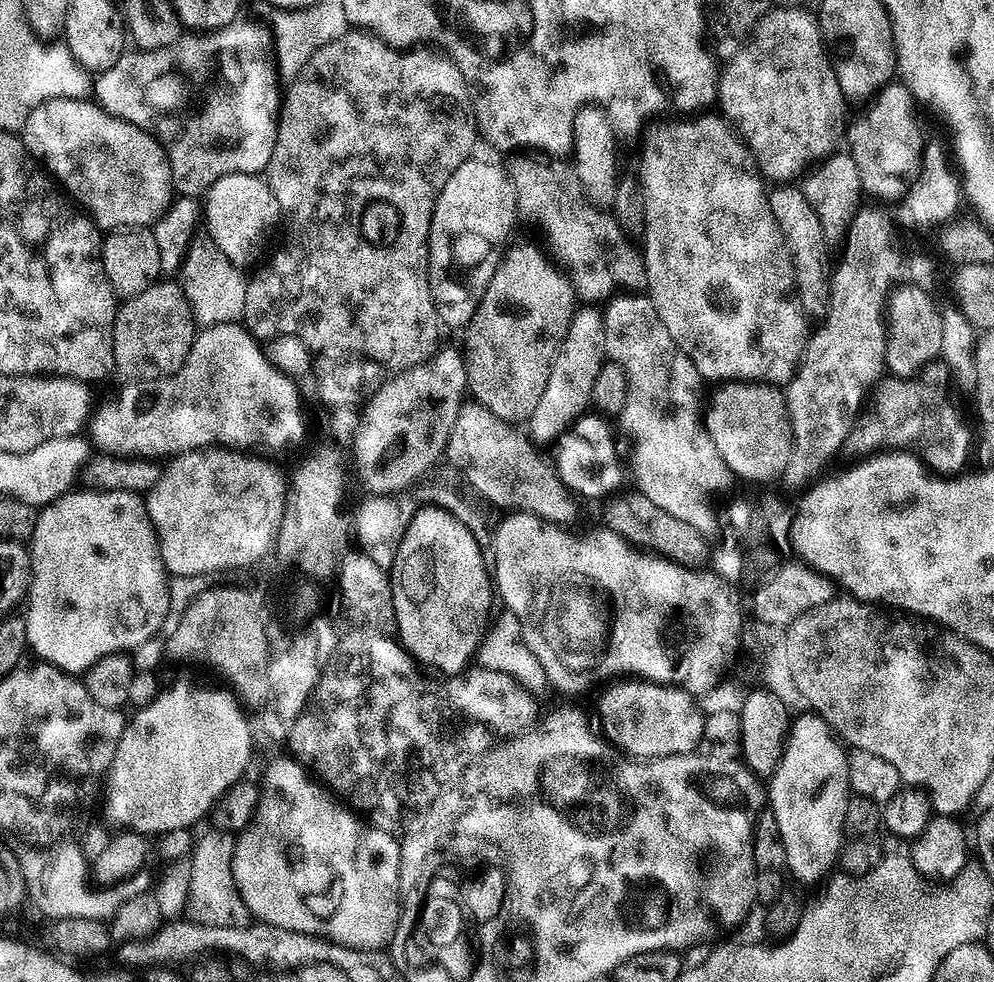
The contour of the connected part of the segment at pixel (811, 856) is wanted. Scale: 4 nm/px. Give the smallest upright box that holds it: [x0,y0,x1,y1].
[766,715,850,885]

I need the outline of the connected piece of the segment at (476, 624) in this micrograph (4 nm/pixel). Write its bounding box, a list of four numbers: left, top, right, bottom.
[390,506,494,674]

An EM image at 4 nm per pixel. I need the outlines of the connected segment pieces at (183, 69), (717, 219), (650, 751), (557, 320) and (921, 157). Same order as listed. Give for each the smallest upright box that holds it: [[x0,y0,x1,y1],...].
[[108,18,282,197],[638,114,810,386],[600,678,706,758],[462,244,578,426],[846,82,926,201]]

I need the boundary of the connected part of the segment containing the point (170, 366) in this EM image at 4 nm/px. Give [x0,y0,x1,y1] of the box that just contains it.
[114,278,197,382]

